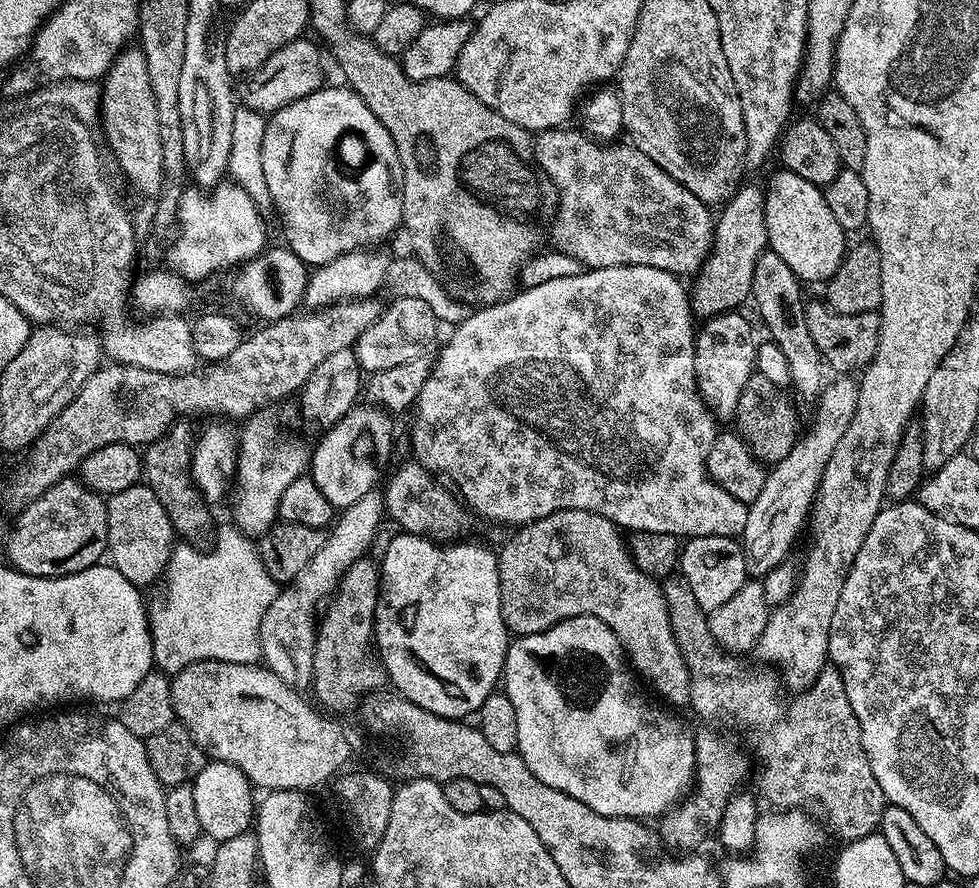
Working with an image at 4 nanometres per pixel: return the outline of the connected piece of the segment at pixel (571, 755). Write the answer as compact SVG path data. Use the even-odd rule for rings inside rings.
M579 616L558 622L545 632L513 639L508 645L508 656L504 659L502 688L508 693L510 702L514 702L514 714L518 722L517 749L526 766L530 766L530 770L538 779L546 782L546 786L554 786L554 790L562 790L562 794L570 794L570 798L578 798L578 802L590 806L590 810L598 814L643 821L648 818L644 816L653 818L663 816L693 787L696 779L696 741L693 733L691 731L688 733L684 729L683 722L668 713L671 711L667 707L659 703L651 704L644 696L636 696L640 692L641 685L637 677L631 671L624 672L624 668L626 669L624 648L618 642L618 638L614 638L614 630L610 630L606 622L598 622L598 618Z

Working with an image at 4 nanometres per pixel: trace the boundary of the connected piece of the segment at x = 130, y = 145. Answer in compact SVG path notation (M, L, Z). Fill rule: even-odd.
M125 47L104 73L100 89L99 126L104 131L104 140L117 166L124 171L133 190L156 198L163 180L162 147L158 135L157 107L141 47Z

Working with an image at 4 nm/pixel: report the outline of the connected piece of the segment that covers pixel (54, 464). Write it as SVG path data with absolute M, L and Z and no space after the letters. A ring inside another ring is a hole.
M376 298L342 300L339 304L331 304L329 308L300 310L281 320L265 323L253 336L245 335L239 346L230 354L230 358L213 363L207 367L210 369L206 372L193 370L182 372L178 376L167 376L129 364L105 363L93 376L86 378L78 394L52 419L52 425L36 439L35 444L31 445L27 453L29 456L13 470L12 477L4 488L5 506L12 514L19 514L26 506L30 506L30 502L46 494L50 486L71 477L83 460L94 454L94 450L107 444L147 446L172 427L174 418L208 416L213 412L216 415L213 417L216 418L243 421L264 410L260 408L268 408L271 404L286 399L287 396L295 397L323 360L330 358L330 354L336 353L337 350L352 348L362 330L366 330L366 326L370 326L380 317L382 304L378 301Z

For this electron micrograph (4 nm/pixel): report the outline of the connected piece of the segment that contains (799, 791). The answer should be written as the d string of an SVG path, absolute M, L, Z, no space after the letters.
M683 578L665 579L662 587L670 626L688 667L688 704L702 719L712 724L726 724L746 732L748 744L752 747L751 755L754 760L756 755L760 763L760 792L772 803L769 805L776 810L804 810L809 807L807 804L812 804L811 811L823 821L827 831L837 832L844 842L866 838L871 832L877 831L886 801L882 786L878 786L878 778L874 778L874 770L870 770L870 760L866 758L866 750L862 746L858 718L854 718L854 706L850 706L850 698L846 698L846 686L840 672L831 666L825 667L814 683L803 694L795 697L796 708L790 709L787 716L784 713L785 693L782 691L781 677L768 666L743 668L733 653L716 643L708 629L708 613L698 606L694 594L690 594L690 586L686 586Z

